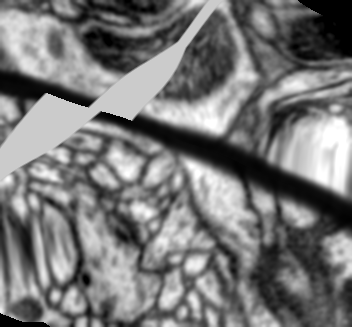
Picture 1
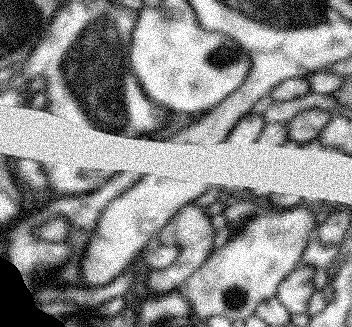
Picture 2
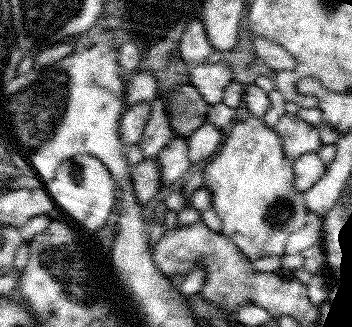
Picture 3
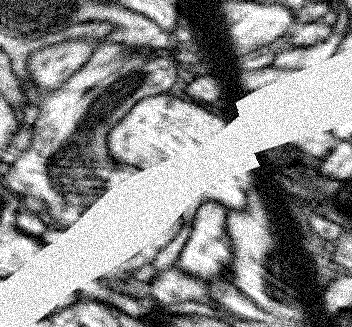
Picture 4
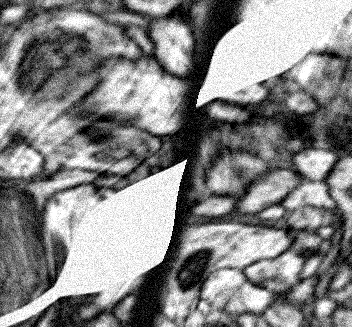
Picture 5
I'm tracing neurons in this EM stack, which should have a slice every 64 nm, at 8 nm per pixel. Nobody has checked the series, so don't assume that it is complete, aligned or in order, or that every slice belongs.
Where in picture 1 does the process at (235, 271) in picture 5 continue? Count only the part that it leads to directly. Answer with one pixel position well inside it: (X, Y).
(72, 303)

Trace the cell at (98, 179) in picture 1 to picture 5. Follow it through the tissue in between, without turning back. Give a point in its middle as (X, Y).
(215, 207)

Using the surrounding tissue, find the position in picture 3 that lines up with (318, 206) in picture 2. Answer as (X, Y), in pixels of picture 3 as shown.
(235, 114)

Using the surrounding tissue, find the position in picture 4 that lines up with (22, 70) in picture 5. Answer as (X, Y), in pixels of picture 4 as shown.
(55, 185)

